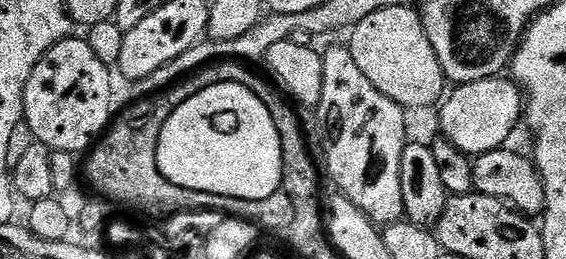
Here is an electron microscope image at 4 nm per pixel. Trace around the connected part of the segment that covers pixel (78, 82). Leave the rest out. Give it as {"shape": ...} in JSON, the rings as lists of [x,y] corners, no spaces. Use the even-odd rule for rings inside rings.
{"shape":[[[71,37],[54,46],[38,62],[36,69],[32,69],[32,77],[28,77],[28,85],[24,89],[24,120],[31,126],[35,140],[51,151],[85,152],[112,122],[110,102],[114,99],[114,87],[110,84],[110,75],[111,68],[106,67],[96,53],[92,53],[85,38]]]}

